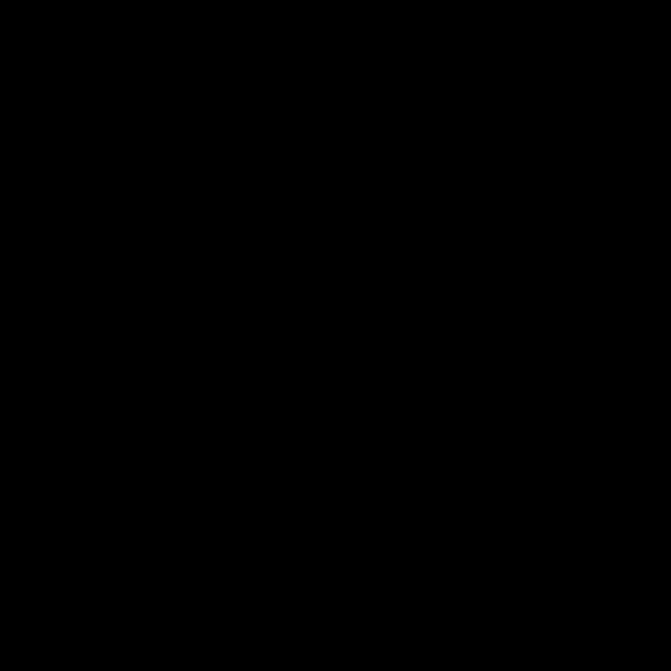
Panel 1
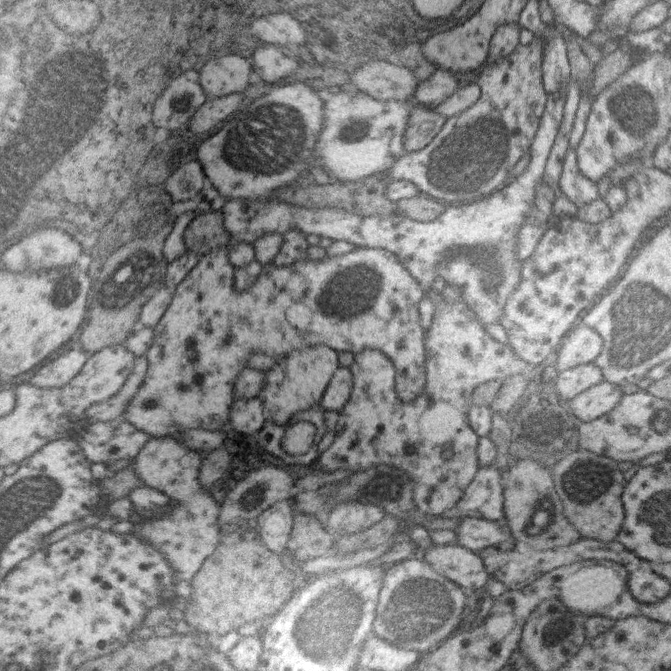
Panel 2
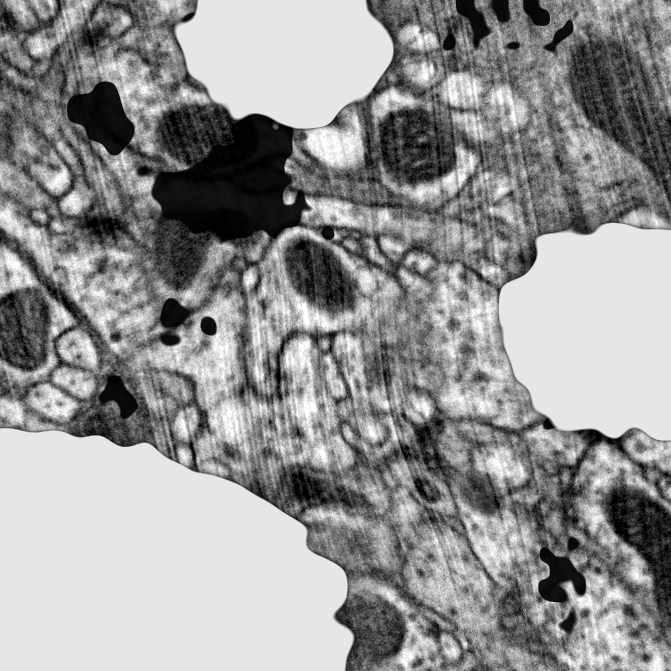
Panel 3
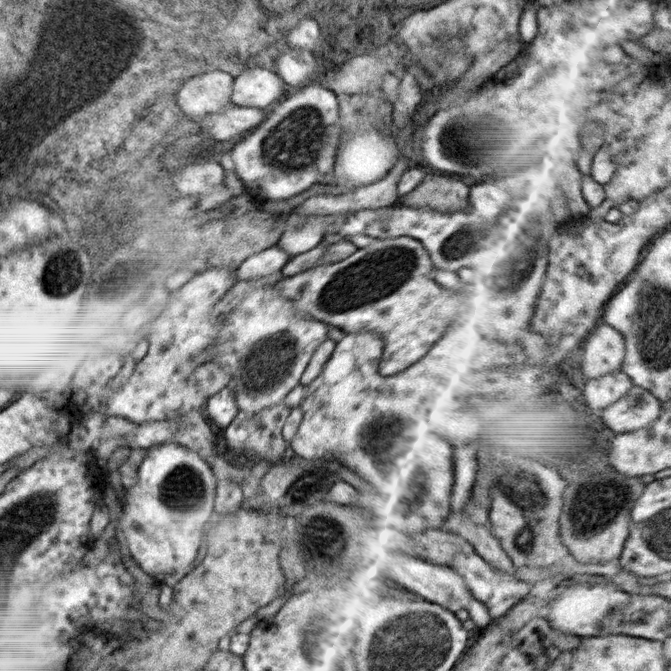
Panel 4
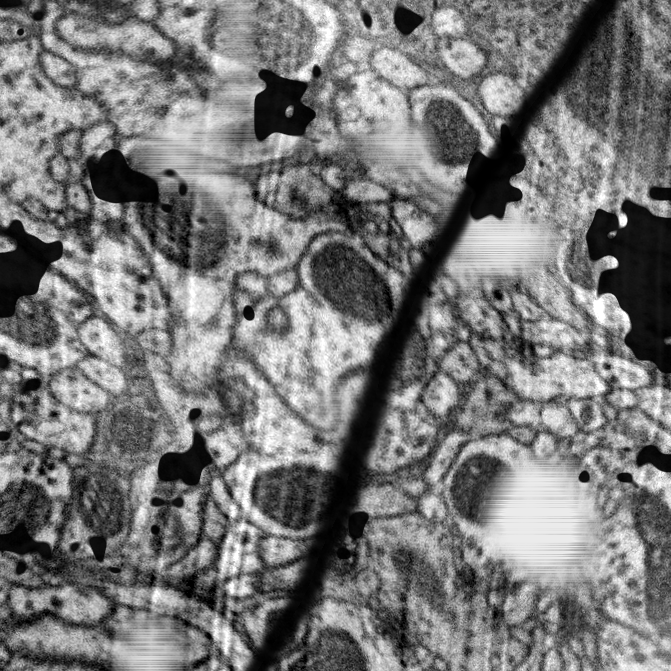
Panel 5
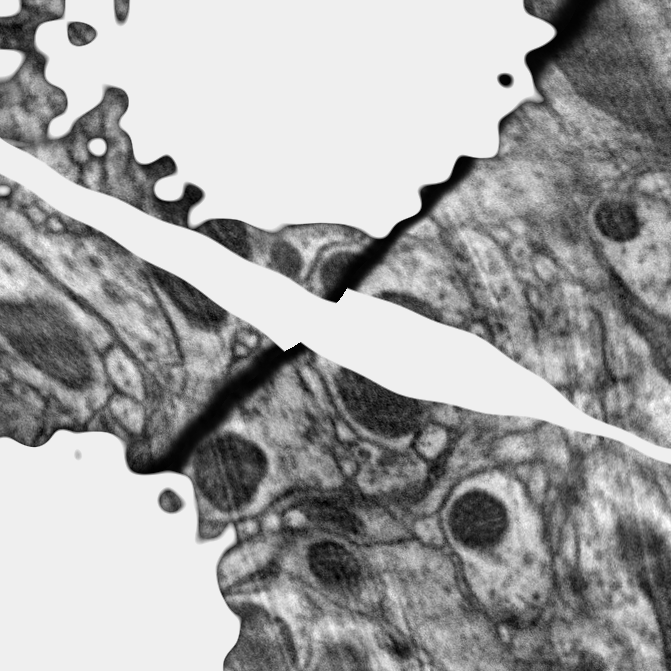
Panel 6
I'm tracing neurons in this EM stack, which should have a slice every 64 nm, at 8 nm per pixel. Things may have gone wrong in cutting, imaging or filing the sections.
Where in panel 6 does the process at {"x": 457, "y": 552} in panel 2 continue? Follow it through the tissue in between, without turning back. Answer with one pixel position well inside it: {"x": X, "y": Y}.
{"x": 247, "y": 560}

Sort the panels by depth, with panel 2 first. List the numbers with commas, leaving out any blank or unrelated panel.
2, 3, 4, 6, 5

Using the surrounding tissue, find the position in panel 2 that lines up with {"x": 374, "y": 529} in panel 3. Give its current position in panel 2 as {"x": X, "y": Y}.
{"x": 312, "y": 535}

